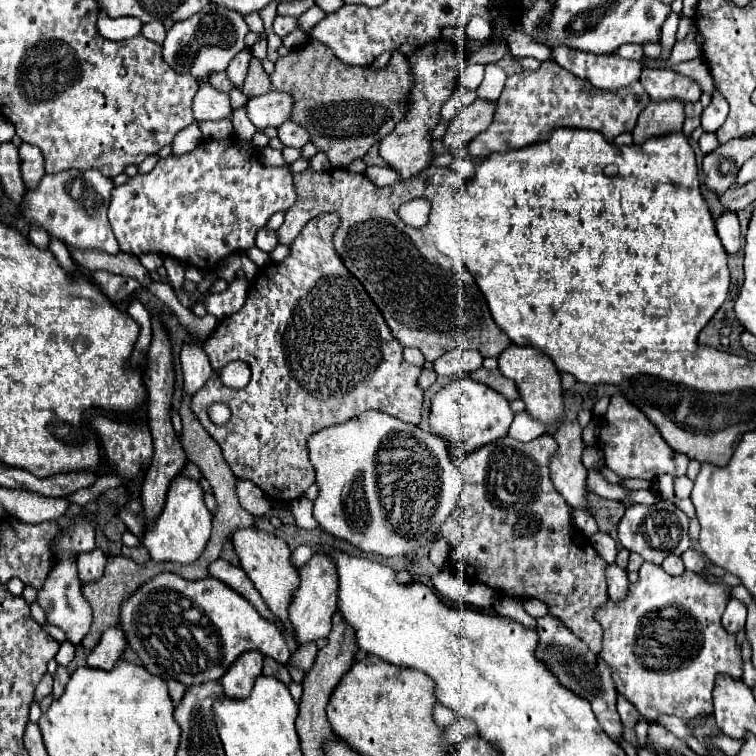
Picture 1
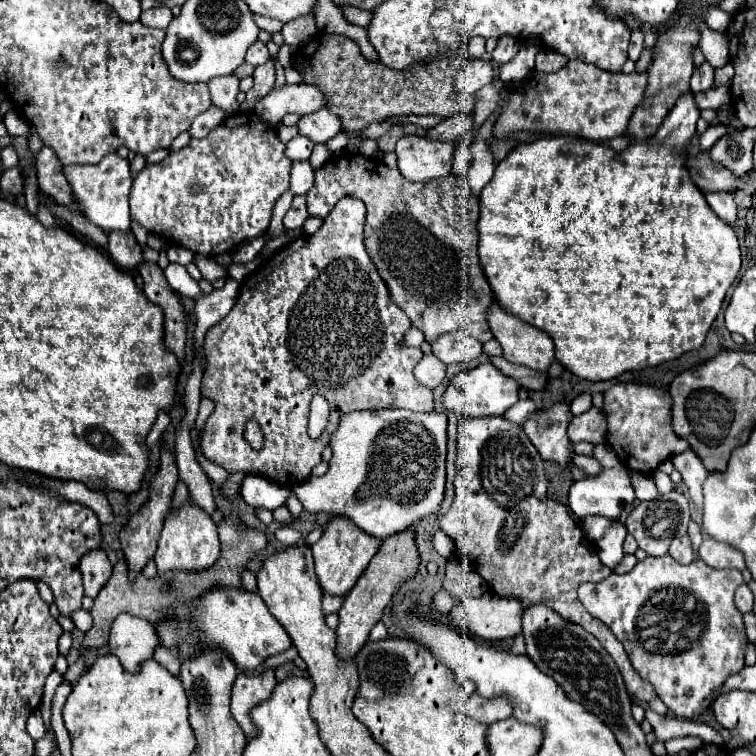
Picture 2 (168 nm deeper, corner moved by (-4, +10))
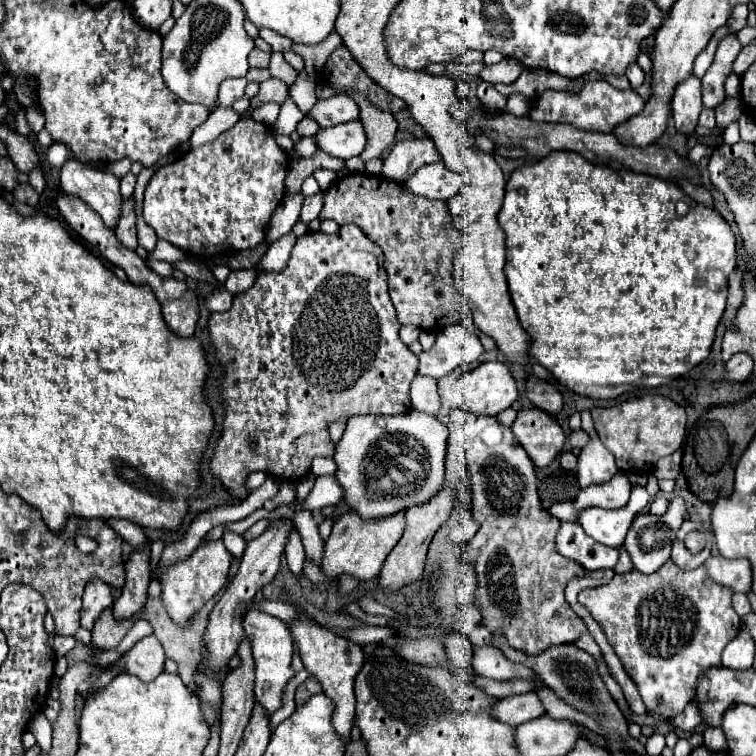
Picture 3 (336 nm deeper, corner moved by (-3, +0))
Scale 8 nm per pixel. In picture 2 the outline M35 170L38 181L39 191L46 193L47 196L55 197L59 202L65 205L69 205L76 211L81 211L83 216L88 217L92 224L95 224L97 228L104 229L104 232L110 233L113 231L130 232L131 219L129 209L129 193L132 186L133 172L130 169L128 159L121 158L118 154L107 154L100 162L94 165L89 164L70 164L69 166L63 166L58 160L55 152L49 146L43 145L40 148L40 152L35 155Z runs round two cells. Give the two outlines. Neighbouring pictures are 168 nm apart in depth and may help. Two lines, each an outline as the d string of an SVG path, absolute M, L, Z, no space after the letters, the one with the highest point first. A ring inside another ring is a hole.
M45 145L40 148L40 152L35 155L34 167L39 191L79 211L73 201L73 196L70 195L69 184L63 173L63 165L52 148Z
M116 153L107 154L100 162L94 165L75 163L69 166L63 166L63 173L65 180L68 181L70 195L73 196L73 201L82 215L88 217L88 220L91 220L92 224L95 224L97 228L104 229L104 232L107 233L113 231L131 231L131 223L133 223L133 221L131 219L128 199L132 186L133 172L130 169L128 159L121 158Z

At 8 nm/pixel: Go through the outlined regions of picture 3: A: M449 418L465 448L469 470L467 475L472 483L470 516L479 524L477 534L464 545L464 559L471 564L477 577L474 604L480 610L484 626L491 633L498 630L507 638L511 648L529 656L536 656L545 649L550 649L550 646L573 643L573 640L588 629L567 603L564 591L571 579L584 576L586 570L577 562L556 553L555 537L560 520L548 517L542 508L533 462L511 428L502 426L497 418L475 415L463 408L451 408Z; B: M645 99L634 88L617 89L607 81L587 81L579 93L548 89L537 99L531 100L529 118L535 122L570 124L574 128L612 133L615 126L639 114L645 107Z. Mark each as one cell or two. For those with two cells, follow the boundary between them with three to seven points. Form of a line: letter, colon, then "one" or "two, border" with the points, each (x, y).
A: one
B: one

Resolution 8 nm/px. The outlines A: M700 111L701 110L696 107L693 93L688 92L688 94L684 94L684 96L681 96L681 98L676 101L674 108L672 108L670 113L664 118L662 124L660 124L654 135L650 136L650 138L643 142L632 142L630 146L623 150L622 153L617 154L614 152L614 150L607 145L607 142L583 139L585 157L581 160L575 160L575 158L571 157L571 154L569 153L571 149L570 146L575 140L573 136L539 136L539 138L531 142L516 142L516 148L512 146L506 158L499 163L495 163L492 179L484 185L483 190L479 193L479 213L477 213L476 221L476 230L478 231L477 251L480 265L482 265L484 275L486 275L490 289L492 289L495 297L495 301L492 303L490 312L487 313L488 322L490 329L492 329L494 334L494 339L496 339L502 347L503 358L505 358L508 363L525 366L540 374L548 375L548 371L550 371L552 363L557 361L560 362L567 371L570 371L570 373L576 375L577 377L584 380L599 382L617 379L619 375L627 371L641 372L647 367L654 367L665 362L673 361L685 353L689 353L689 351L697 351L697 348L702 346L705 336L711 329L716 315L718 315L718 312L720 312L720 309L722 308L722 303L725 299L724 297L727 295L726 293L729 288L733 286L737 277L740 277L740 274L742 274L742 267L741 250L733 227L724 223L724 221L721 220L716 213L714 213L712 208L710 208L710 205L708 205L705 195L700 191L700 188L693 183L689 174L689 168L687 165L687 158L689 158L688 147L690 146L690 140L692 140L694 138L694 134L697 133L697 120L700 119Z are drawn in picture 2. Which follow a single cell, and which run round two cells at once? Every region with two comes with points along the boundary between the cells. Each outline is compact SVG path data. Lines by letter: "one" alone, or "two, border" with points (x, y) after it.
A: two, border (495, 301), (507, 313), (543, 329), (553, 341), (556, 360)

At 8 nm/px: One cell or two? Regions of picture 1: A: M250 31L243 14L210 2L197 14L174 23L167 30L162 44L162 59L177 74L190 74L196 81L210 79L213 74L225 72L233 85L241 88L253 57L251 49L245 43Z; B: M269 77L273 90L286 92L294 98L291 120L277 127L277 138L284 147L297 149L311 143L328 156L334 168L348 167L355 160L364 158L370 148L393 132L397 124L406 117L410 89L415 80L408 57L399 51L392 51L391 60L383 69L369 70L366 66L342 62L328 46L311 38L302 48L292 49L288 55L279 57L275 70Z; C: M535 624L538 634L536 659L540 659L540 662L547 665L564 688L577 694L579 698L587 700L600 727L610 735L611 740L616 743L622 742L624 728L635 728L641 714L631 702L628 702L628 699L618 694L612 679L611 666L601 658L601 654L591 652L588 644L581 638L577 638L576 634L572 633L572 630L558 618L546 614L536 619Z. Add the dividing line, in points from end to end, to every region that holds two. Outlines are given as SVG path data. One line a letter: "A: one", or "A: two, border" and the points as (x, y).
A: two, border (247, 47), (242, 49), (229, 62), (225, 71)
B: two, border (290, 120), (299, 123), (310, 134), (311, 142)
C: two, border (619, 695), (616, 698), (616, 710), (623, 728)

